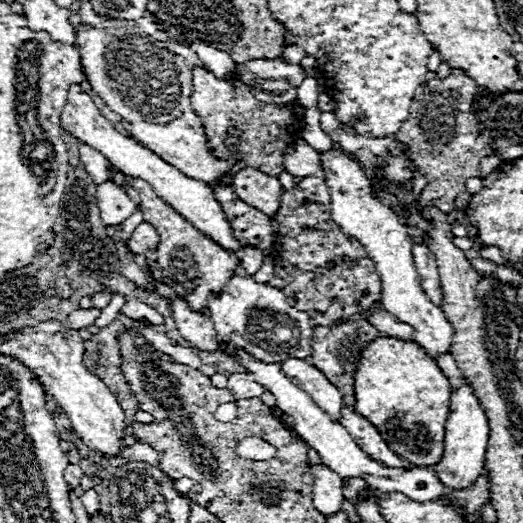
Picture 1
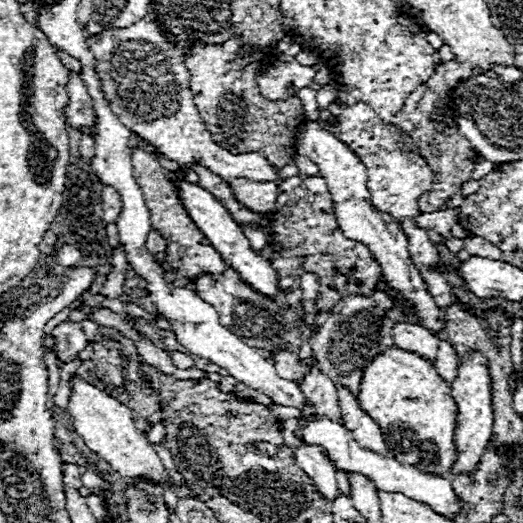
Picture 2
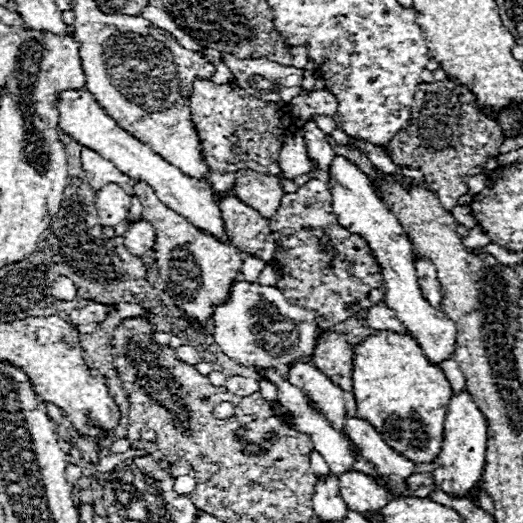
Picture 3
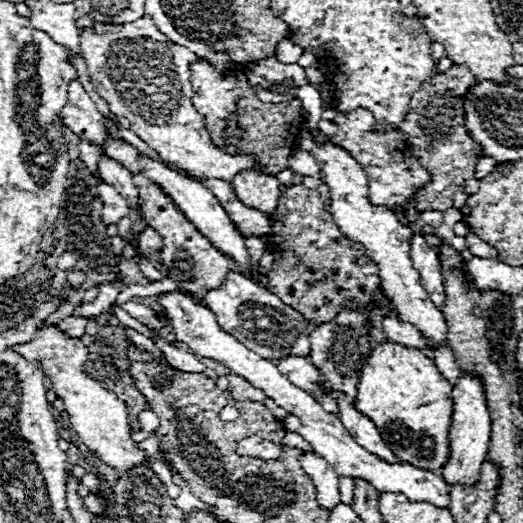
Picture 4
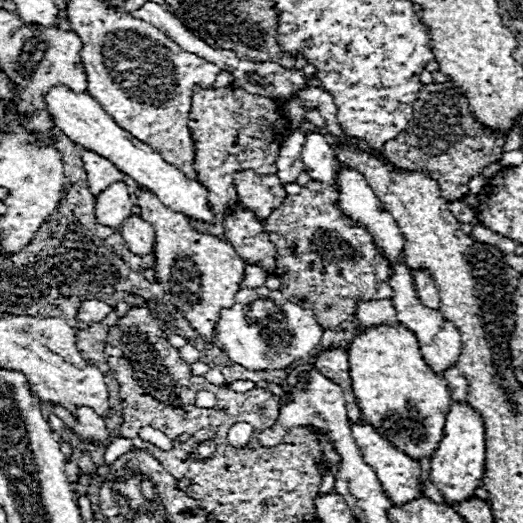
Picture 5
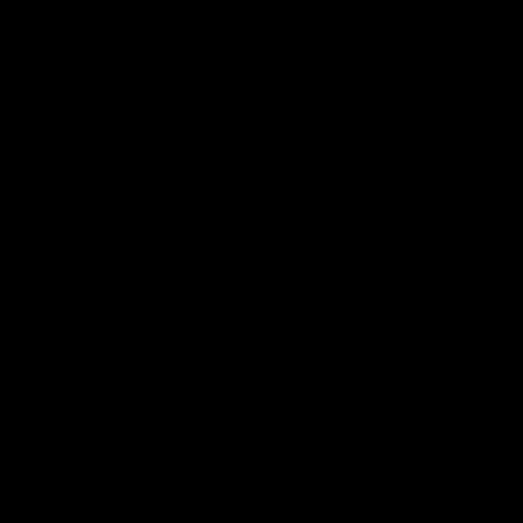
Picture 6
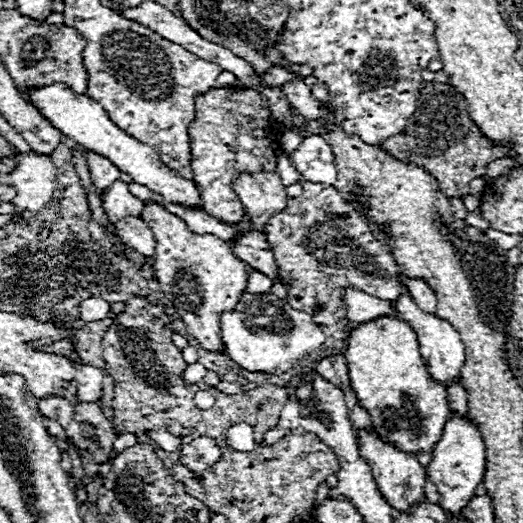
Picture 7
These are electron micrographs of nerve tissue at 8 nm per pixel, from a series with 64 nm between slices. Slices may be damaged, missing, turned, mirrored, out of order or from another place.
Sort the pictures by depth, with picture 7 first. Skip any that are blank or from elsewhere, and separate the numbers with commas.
7, 5, 3, 1, 4, 2

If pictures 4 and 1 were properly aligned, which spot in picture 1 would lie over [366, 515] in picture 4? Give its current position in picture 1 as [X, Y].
[366, 515]

